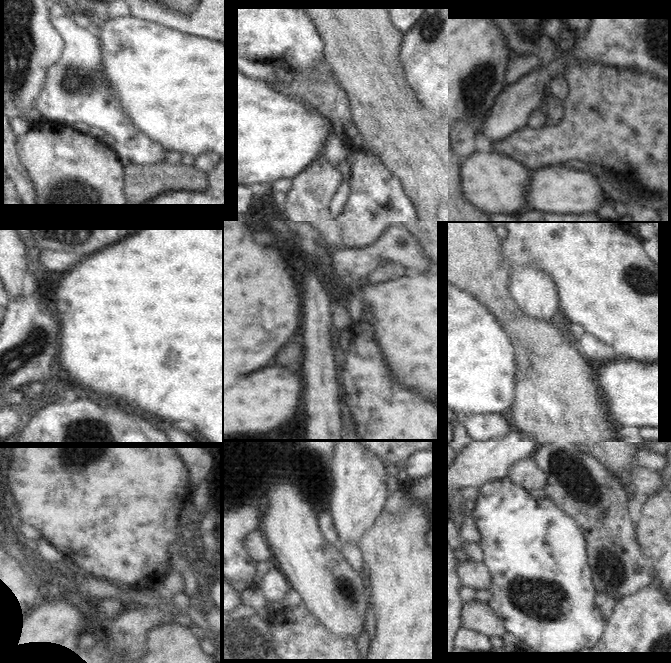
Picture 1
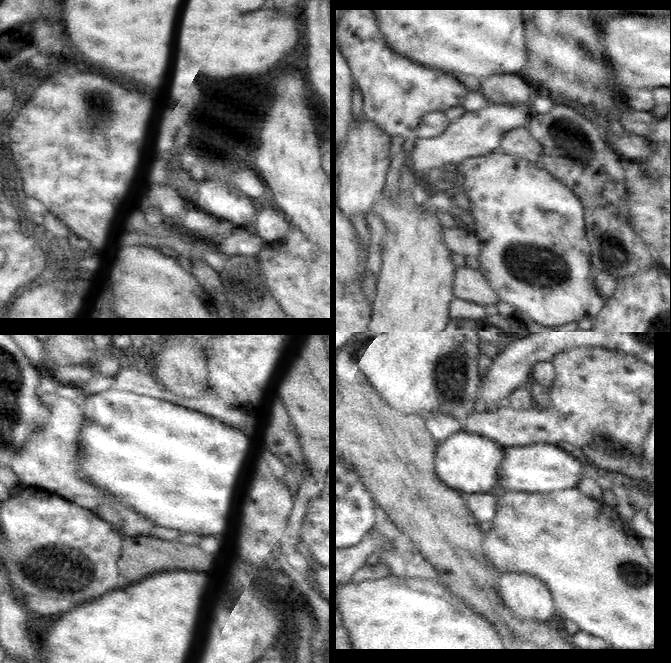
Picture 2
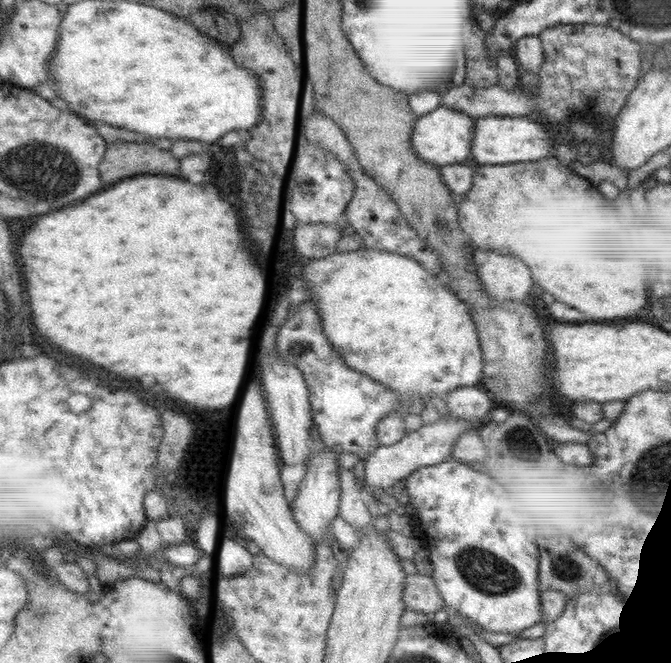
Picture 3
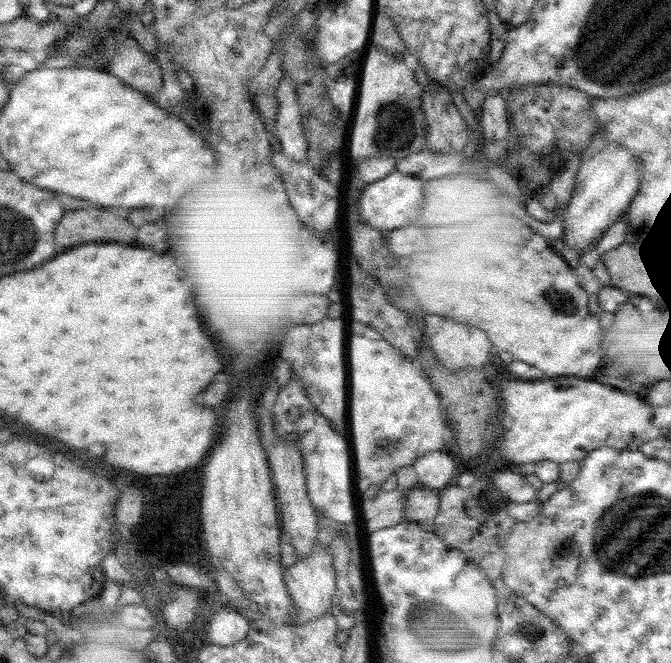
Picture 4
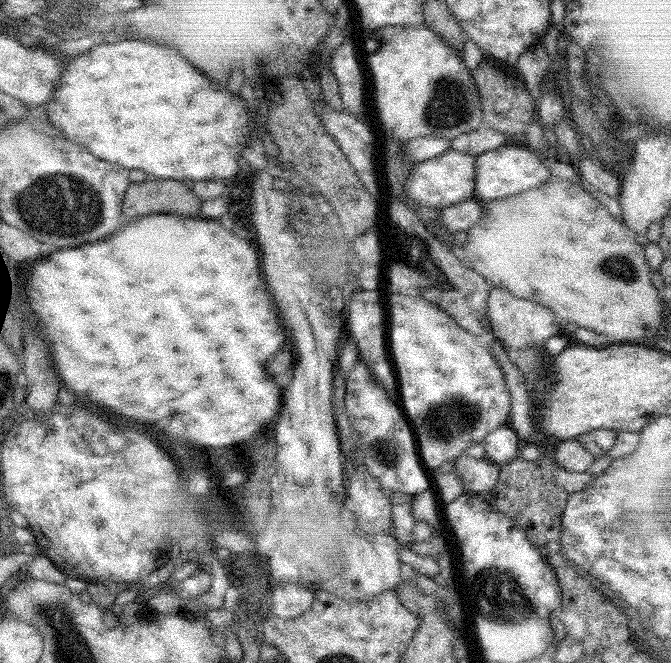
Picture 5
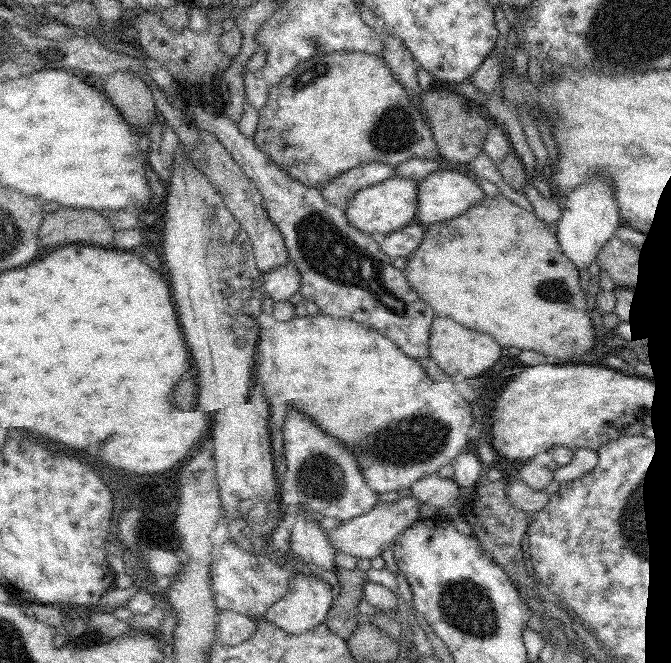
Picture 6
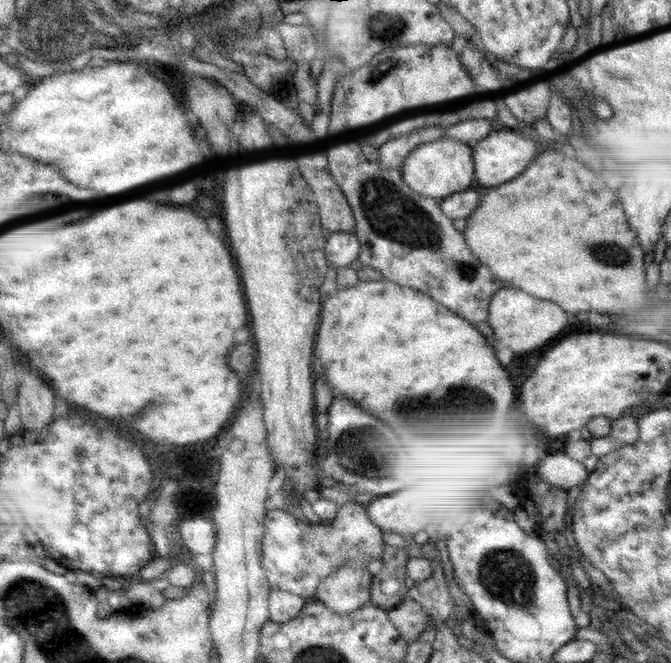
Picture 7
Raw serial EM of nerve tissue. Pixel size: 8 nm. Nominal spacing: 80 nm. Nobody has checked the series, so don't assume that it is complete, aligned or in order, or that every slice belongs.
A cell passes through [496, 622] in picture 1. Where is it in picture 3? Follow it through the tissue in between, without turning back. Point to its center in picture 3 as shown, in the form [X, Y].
[419, 594]

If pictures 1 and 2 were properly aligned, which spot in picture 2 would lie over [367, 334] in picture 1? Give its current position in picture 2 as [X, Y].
[352, 633]

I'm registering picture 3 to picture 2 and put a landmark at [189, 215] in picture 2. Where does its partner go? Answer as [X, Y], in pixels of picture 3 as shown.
[188, 548]

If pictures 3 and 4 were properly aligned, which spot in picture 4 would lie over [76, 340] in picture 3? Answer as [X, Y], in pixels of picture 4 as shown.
[34, 407]

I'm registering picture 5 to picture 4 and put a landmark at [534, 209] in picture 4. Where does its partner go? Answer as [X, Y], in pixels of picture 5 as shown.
[596, 178]

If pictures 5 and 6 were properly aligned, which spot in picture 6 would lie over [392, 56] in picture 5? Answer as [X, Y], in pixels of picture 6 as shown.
[345, 78]

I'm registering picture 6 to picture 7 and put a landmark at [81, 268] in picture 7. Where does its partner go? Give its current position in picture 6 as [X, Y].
[17, 309]

